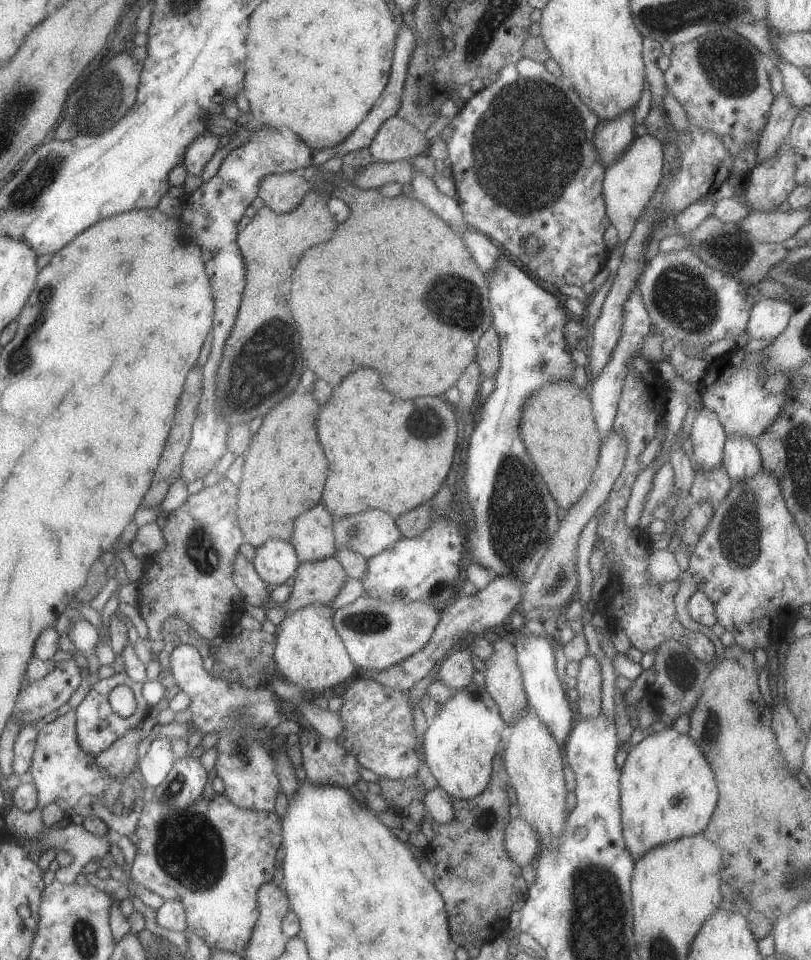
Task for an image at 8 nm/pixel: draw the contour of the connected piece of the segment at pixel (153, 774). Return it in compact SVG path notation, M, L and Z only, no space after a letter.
M154 738L139 762L136 775L143 784L155 788L169 772L171 765L174 763L173 754L171 753L171 739Z

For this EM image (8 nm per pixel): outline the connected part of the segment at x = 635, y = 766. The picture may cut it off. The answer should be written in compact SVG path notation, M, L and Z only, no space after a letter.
M671 726L629 748L620 769L620 823L625 848L634 862L657 845L703 834L718 799L709 768L695 742Z

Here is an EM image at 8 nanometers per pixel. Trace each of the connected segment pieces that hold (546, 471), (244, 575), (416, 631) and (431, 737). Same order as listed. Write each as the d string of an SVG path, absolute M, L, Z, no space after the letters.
M553 381L543 385L529 397L521 409L519 432L526 451L533 461L537 474L541 475L559 510L569 510L586 491L598 461L600 436L595 424L589 389L579 389L573 382Z
M237 553L232 567L235 586L239 589L246 606L259 606L265 610L270 599L269 593L265 589L266 582L259 578L252 562L241 553Z
M365 596L332 612L334 629L353 661L356 675L367 676L421 650L431 638L439 619L440 613L432 604L419 601L388 603Z
M472 682L466 687L457 689L452 697L439 706L435 716L429 719L429 725L422 738L422 755L436 784L445 790L451 799L464 801L483 792L490 779L494 757L498 751L497 744L501 740L499 733L505 726L498 706L489 693L485 688L481 689Z

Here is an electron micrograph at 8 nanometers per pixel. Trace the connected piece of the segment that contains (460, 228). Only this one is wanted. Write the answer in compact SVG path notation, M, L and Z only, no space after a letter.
M414 172L409 186L406 187L413 198L422 202L429 210L432 210L452 231L465 232L468 225L462 219L462 212L457 199L441 193L433 181L423 173Z

